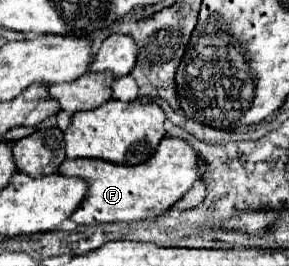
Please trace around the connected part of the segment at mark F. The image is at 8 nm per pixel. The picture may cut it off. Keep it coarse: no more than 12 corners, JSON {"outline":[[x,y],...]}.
{"outline":[[166,136],[140,166],[64,160],[88,192],[76,224],[156,218],[200,178],[190,144]]}

